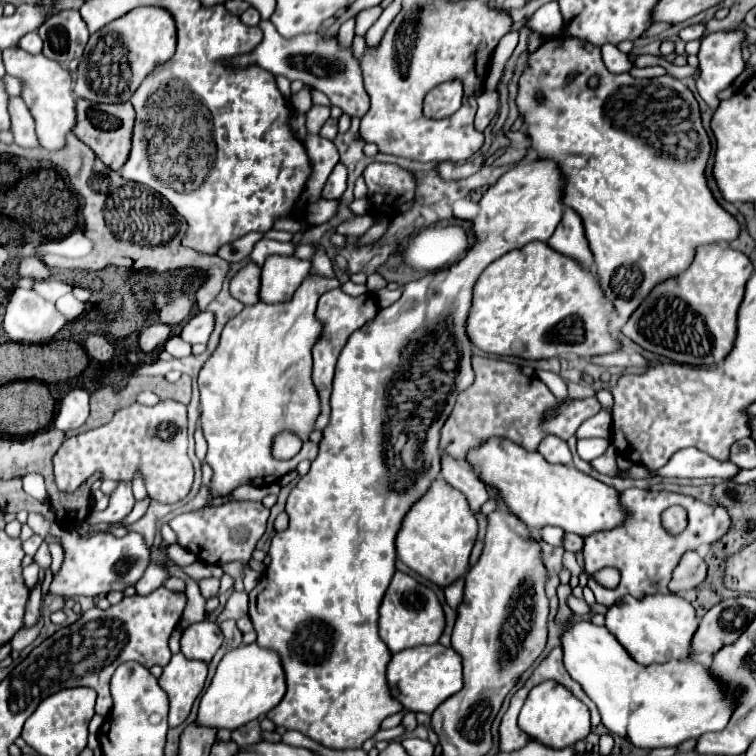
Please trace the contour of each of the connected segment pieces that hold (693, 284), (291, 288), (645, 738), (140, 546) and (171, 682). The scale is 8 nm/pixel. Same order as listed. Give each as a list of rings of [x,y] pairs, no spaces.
[[[720,244],[700,246],[694,262],[678,278],[658,284],[630,316],[622,332],[648,352],[690,366],[718,366],[736,338],[738,306],[754,268],[748,256]]]
[[[270,256],[262,266],[260,300],[268,304],[288,302],[298,286],[310,276],[312,264],[296,256]]]
[[[576,620],[564,628],[562,634],[564,666],[568,674],[584,688],[586,696],[598,706],[602,724],[616,736],[622,736],[638,748],[664,748],[678,746],[684,740],[700,738],[706,732],[722,730],[732,714],[732,702],[728,700],[724,686],[720,686],[708,672],[708,666],[696,660],[670,660],[666,664],[642,666],[622,648],[620,642],[604,628],[588,620]]]
[[[54,524],[50,534],[58,536],[64,548],[64,564],[50,584],[50,592],[60,596],[98,596],[108,594],[110,590],[124,590],[126,586],[134,586],[152,562],[146,540],[138,532],[130,532],[124,538],[116,538],[114,534],[98,534],[82,540],[74,528],[66,530]]]
[[[174,654],[172,660],[164,666],[164,672],[158,682],[170,698],[170,728],[180,726],[188,718],[194,700],[204,688],[206,672],[208,668],[204,662],[188,660],[184,654]]]

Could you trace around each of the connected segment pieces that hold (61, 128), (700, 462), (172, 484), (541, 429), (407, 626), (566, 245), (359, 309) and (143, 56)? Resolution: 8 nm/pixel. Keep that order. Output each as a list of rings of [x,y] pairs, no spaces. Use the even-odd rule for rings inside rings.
[[[14,46],[2,52],[4,54],[4,66],[6,74],[18,76],[24,80],[24,90],[22,90],[22,100],[26,102],[30,114],[36,120],[36,134],[46,150],[62,150],[66,146],[66,134],[72,132],[74,122],[76,122],[76,98],[72,92],[72,78],[70,72],[64,70],[58,62],[38,54],[32,56],[26,50]]]
[[[686,448],[674,454],[670,462],[664,468],[660,468],[656,474],[668,476],[668,478],[714,478],[718,476],[724,480],[732,480],[738,472],[740,468],[734,466],[734,462],[712,460],[708,454],[700,450]]]
[[[160,400],[154,406],[144,406],[144,404],[130,404],[122,410],[118,410],[112,418],[112,422],[76,434],[68,438],[60,450],[54,456],[54,476],[56,476],[56,486],[62,492],[74,492],[80,484],[84,484],[92,474],[100,472],[102,480],[134,480],[134,474],[142,474],[146,492],[150,500],[156,500],[160,504],[176,504],[180,502],[192,486],[194,480],[194,470],[192,462],[188,458],[188,438],[186,438],[186,428],[188,428],[188,410],[186,404],[176,402],[176,400]]]
[[[474,356],[472,366],[476,372],[474,384],[458,396],[454,412],[446,420],[440,438],[440,450],[452,458],[458,458],[466,464],[466,454],[490,438],[508,438],[524,450],[534,452],[546,434],[556,434],[562,440],[568,440],[576,434],[578,426],[590,416],[600,412],[600,402],[596,398],[572,400],[560,406],[560,412],[552,418],[544,418],[546,410],[558,408],[558,398],[550,392],[550,388],[536,377],[522,374],[518,364]]]
[[[396,572],[380,606],[378,630],[380,630],[380,638],[386,642],[386,646],[392,652],[402,652],[418,644],[436,644],[444,630],[444,612],[432,590],[420,586],[408,574]]]
[[[566,208],[560,224],[562,226],[556,228],[556,232],[548,240],[548,244],[554,250],[558,250],[560,254],[566,254],[566,256],[578,260],[584,268],[590,268],[592,262],[594,262],[594,256],[590,254],[590,248],[588,248],[588,242],[586,242],[582,218],[574,210]]]
[[[336,288],[336,290],[330,290],[320,296],[316,318],[322,322],[322,334],[312,350],[312,358],[314,358],[312,380],[314,380],[314,386],[318,388],[318,394],[322,400],[322,412],[316,420],[316,430],[324,430],[330,424],[330,394],[332,394],[332,380],[334,380],[334,370],[336,370],[336,360],[338,360],[340,350],[344,348],[350,334],[354,330],[362,328],[366,322],[370,322],[376,314],[378,314],[378,304],[372,294],[362,294],[362,296],[354,298],[354,296],[344,294],[340,288]]]
[[[140,6],[112,20],[98,32],[90,34],[86,50],[78,64],[74,92],[78,98],[98,104],[118,104],[132,98],[142,80],[158,66],[168,62],[176,52],[174,16],[158,6]]]

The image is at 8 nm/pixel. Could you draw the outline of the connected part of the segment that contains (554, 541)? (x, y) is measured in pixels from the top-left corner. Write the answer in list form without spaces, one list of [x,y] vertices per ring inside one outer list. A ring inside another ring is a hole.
[[[548,526],[548,528],[542,528],[540,536],[542,536],[542,542],[548,542],[548,544],[552,544],[552,546],[562,546],[564,532],[562,532],[560,528],[552,528],[552,526]]]

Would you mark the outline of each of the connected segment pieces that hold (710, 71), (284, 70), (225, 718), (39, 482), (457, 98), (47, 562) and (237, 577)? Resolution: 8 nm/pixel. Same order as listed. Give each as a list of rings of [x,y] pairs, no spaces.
[[[732,28],[732,30],[720,30],[720,32],[712,32],[706,38],[702,38],[702,46],[698,52],[698,68],[700,68],[700,76],[696,80],[696,88],[698,94],[702,96],[702,100],[716,110],[718,106],[718,94],[722,90],[726,90],[734,78],[738,74],[742,74],[744,70],[744,58],[742,58],[742,44],[746,40],[746,32],[742,28]]]
[[[262,20],[260,28],[264,30],[264,40],[256,46],[252,54],[234,58],[236,66],[258,64],[272,74],[282,74],[290,80],[302,80],[306,86],[324,92],[334,106],[340,106],[350,116],[362,116],[368,112],[368,94],[364,90],[364,78],[360,60],[354,56],[352,48],[340,46],[338,34],[326,36],[324,32],[302,34],[294,38],[282,38],[270,20]]]
[[[242,644],[220,660],[210,686],[200,700],[196,722],[198,726],[214,726],[214,730],[226,728],[234,732],[240,726],[246,726],[248,722],[266,716],[268,710],[280,704],[284,692],[286,680],[278,656],[270,650],[260,648],[258,644]]]
[[[28,474],[28,476],[24,476],[22,480],[24,480],[24,490],[26,490],[32,498],[36,498],[36,500],[40,500],[40,502],[46,500],[44,478],[42,478],[40,474]]]
[[[444,82],[430,90],[424,98],[424,114],[426,118],[446,118],[460,108],[462,102],[462,84],[460,82]]]
[[[42,544],[40,546],[40,550],[36,552],[36,556],[34,556],[34,560],[44,568],[44,572],[50,568],[52,562],[52,556],[50,554],[50,550],[48,550],[48,544]]]
[[[231,562],[230,564],[226,564],[226,566],[223,567],[223,571],[234,578],[234,589],[236,591],[244,590],[241,562]]]

